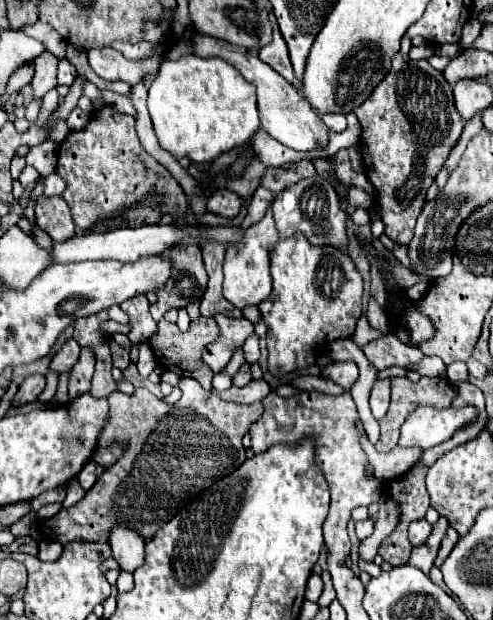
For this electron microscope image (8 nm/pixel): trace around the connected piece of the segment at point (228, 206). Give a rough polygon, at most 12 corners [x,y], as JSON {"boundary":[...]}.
{"boundary":[[228,188],[208,198],[208,212],[230,220],[242,200]]}

